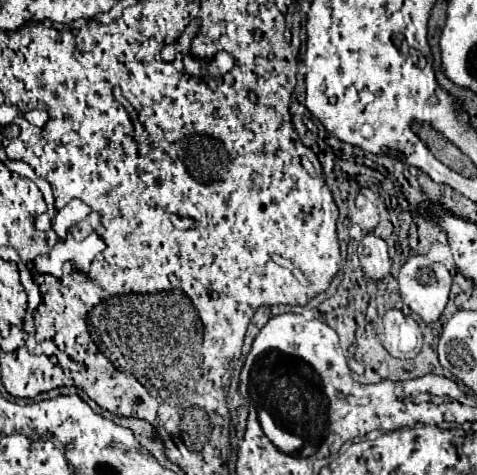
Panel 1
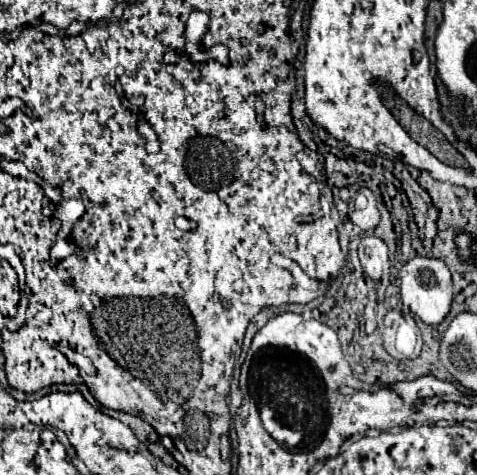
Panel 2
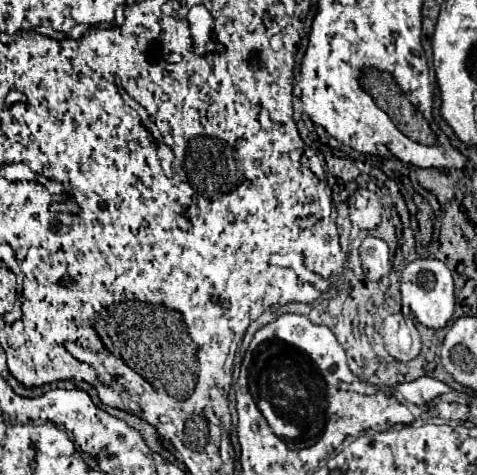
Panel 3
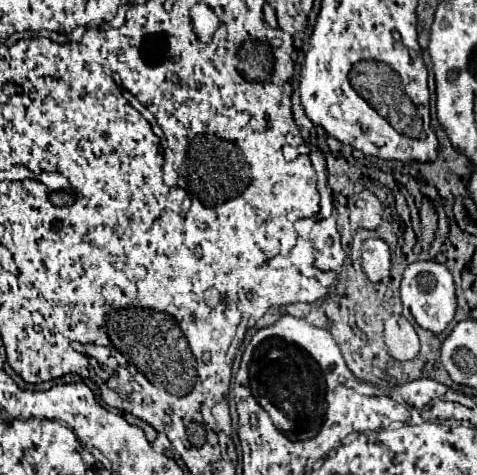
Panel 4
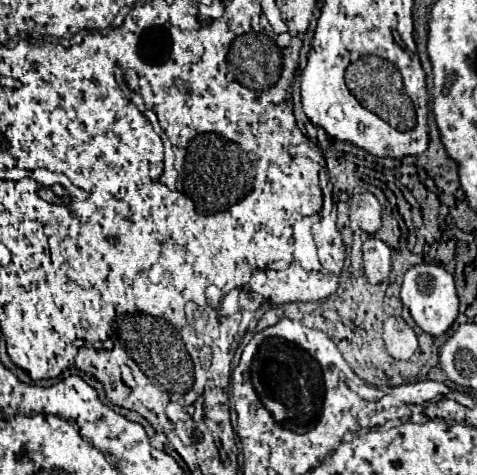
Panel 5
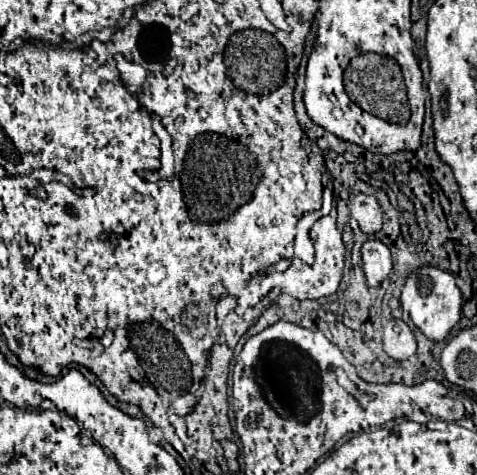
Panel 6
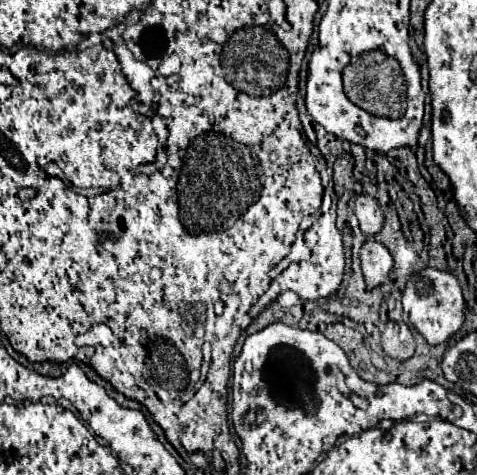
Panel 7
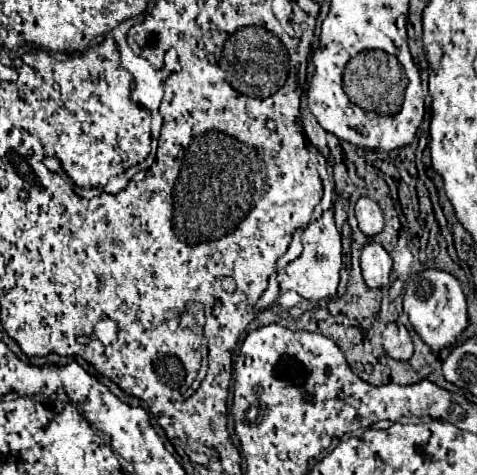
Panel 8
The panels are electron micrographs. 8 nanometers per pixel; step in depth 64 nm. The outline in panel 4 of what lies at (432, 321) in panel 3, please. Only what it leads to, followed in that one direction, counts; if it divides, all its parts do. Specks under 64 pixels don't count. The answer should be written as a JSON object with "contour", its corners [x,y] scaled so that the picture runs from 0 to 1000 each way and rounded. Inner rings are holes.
{"contour":[[[910,547],[897,552],[864,552],[843,581],[843,602],[839,602],[839,623],[843,623],[843,640],[851,640],[868,665],[868,674],[918,703],[927,695],[935,695],[935,686],[948,678],[952,657],[956,657],[956,619],[952,619],[952,589],[943,568]]]}

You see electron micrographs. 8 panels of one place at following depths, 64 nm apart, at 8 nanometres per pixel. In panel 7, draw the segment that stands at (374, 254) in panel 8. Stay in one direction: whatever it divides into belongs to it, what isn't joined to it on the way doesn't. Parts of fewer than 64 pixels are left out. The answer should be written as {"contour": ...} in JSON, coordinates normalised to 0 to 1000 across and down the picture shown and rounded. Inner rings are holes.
{"contour":[[[780,501],[763,509],[763,518],[755,526],[755,552],[759,552],[763,589],[776,606],[805,598],[813,589],[822,556],[826,556],[813,522]]]}

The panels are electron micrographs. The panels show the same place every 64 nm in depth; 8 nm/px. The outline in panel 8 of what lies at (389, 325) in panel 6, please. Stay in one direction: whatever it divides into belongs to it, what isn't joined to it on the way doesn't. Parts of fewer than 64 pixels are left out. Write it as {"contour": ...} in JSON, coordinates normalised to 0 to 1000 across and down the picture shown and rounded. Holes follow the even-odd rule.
{"contour":[[[822,678],[805,695],[805,737],[826,758],[855,758],[868,741],[864,712],[847,682]]]}

